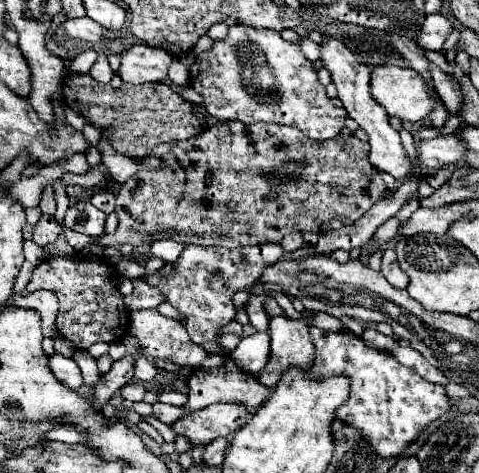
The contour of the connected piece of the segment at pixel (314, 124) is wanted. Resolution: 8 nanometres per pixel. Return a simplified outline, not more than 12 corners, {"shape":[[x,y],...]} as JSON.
{"shape":[[229,27],[191,87],[219,121],[341,133],[347,111],[277,31]]}

